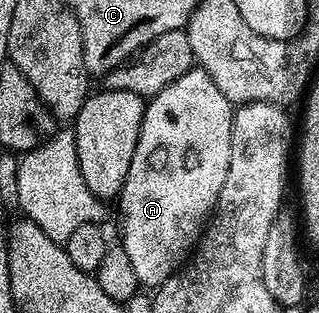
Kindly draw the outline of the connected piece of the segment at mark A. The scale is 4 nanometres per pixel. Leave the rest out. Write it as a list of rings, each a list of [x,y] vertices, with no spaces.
[[[199,68],[186,71],[174,80],[174,84],[147,99],[129,174],[118,195],[121,214],[119,241],[126,256],[130,256],[141,287],[160,287],[184,265],[199,243],[201,233],[216,209],[222,184],[226,184],[226,172],[230,172],[233,113],[233,103],[218,92],[218,84],[214,84],[207,72]]]

